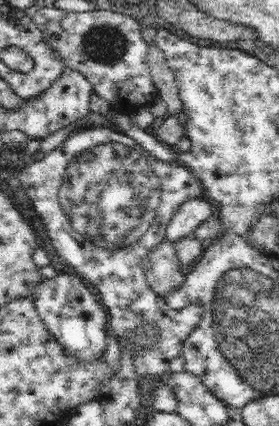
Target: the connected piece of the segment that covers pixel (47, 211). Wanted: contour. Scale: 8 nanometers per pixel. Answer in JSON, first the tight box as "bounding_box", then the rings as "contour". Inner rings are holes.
{"bounding_box":[19,129,205,382],"contour":[[[90,129],[72,135],[43,160],[30,161],[24,165],[19,178],[58,257],[64,263],[72,265],[75,273],[89,286],[94,285],[100,291],[102,306],[107,312],[109,331],[118,337],[124,337],[130,335],[142,320],[158,321],[161,341],[154,352],[144,352],[144,356],[141,353],[137,360],[137,370],[139,377],[146,381],[165,382],[172,363],[181,357],[185,339],[200,326],[201,308],[198,305],[188,305],[180,311],[172,309],[166,299],[150,287],[141,263],[148,253],[164,243],[165,229],[174,212],[184,202],[203,197],[205,189],[198,176],[186,166],[178,165],[178,162],[157,160],[130,136],[120,131]]]}

